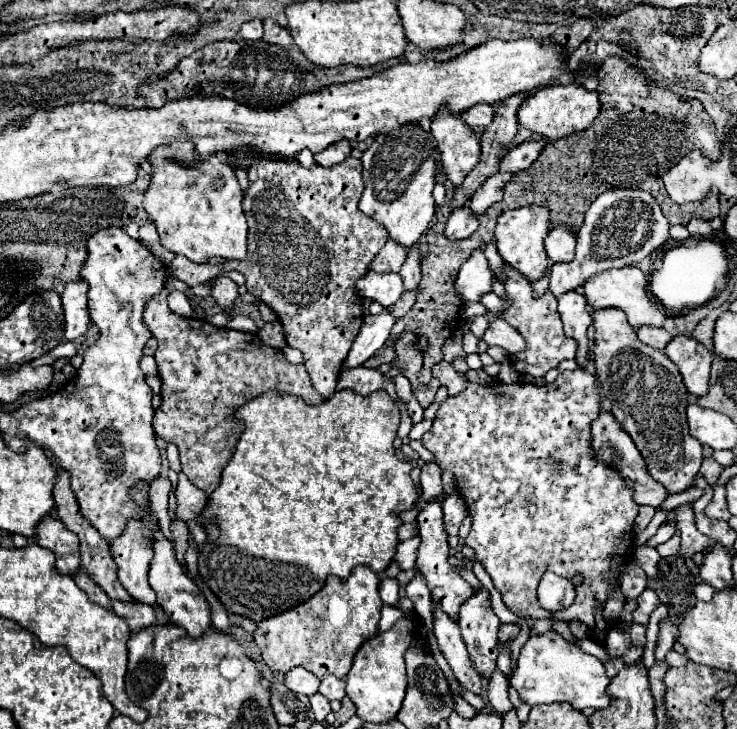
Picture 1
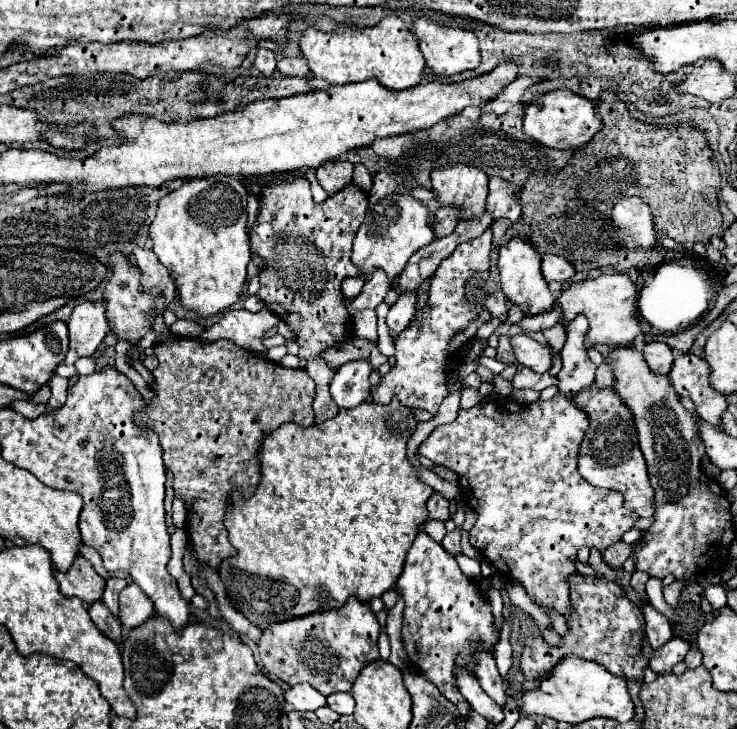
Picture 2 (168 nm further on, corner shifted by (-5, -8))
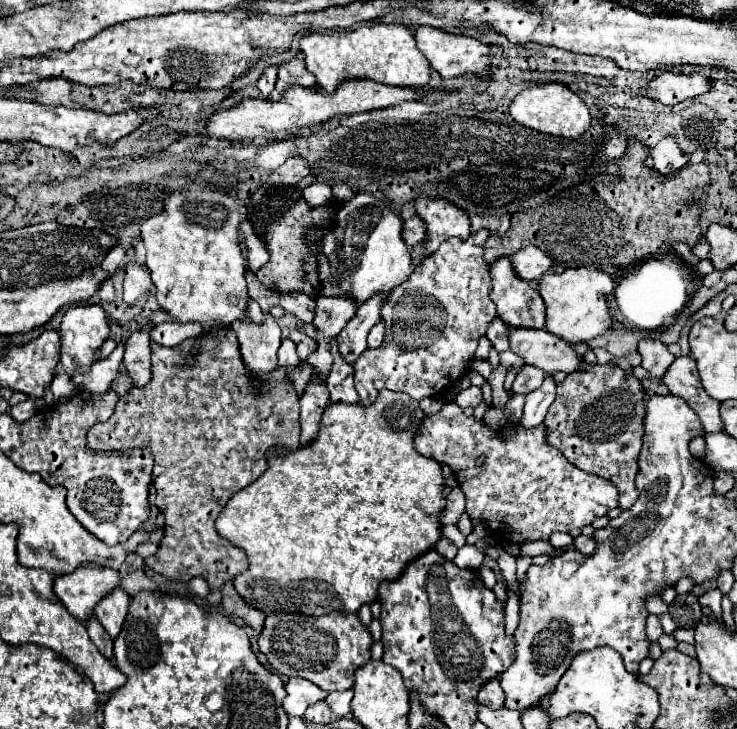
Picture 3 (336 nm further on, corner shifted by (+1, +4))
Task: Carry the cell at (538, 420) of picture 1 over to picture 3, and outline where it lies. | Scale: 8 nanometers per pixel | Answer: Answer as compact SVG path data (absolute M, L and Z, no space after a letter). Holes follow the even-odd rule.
M447 402L437 414L423 418L423 424L417 430L413 444L419 454L451 466L467 498L467 514L473 522L485 524L489 536L497 544L527 544L537 540L549 542L555 530L573 532L577 528L589 526L599 516L607 516L609 510L619 506L619 492L609 480L575 468L555 446L547 442L545 422L535 428L525 428L523 424L517 424L511 436L503 438L503 432L491 432L491 428L483 420L467 416L457 402ZM481 456L485 456L485 460L483 464L477 464Z

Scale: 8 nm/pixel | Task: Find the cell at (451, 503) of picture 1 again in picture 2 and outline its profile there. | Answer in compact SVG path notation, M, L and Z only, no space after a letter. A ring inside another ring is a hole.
M455 528L453 532L445 534L441 546L443 546L451 556L459 556L459 554L463 554L463 550L461 550L461 532Z

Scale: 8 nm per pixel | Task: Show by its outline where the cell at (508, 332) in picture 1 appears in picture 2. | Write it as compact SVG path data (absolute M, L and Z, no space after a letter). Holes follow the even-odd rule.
M519 334L511 338L511 346L515 350L515 356L519 364L543 374L553 366L553 350L549 346L543 346L541 342L533 340L531 336Z

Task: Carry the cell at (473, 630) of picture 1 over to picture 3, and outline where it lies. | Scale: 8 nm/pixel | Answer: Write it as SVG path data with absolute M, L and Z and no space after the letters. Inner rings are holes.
M491 678L489 682L485 682L479 690L479 700L491 708L501 708L503 702L505 702L505 694L503 694L503 688L499 684L497 678Z

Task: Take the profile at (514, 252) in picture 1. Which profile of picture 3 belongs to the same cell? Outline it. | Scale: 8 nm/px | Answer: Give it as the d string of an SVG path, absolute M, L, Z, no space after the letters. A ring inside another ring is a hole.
M499 256L491 264L491 300L497 306L497 316L509 326L521 328L543 328L545 326L545 302L539 296L539 290L515 274L511 256Z

